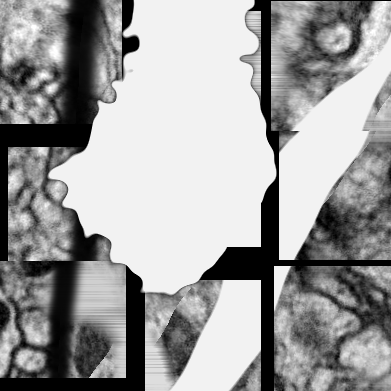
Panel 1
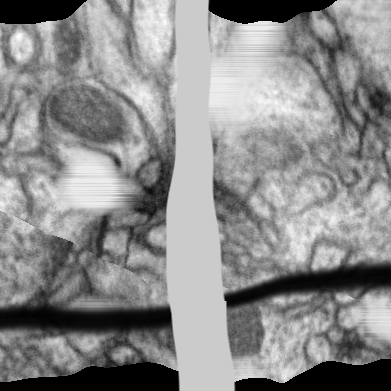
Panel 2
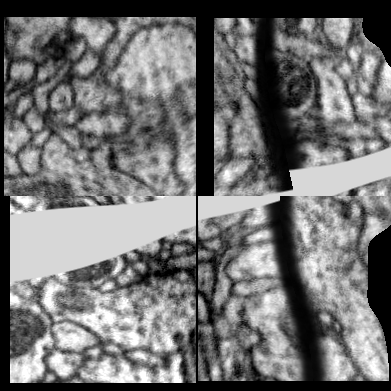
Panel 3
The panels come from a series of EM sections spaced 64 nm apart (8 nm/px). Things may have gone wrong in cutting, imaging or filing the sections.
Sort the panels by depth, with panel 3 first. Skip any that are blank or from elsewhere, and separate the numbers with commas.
3, 2, 1

